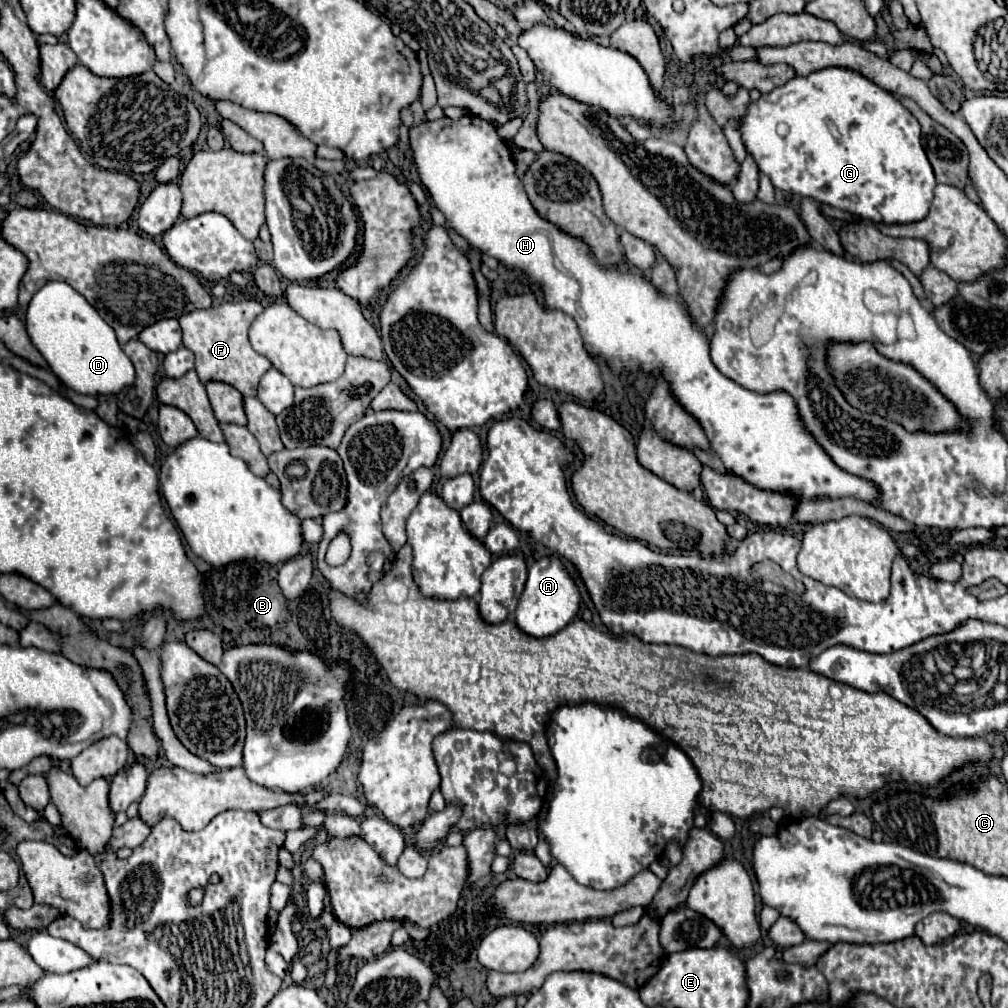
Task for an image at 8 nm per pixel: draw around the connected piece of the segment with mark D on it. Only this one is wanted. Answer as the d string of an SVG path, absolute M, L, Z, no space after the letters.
M48 282L32 296L26 310L26 330L50 370L64 386L78 394L118 394L136 378L134 366L122 352L114 330L66 282Z

